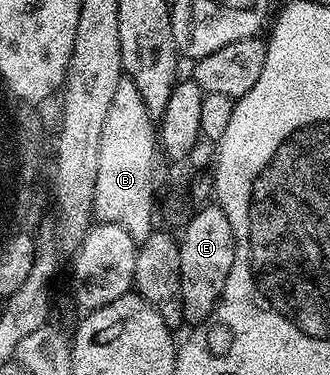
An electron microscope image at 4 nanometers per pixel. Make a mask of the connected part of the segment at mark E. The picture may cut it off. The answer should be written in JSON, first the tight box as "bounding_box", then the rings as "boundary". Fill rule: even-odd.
{"bounding_box":[178,203,234,323],"boundary":[[[206,203],[202,210],[195,212],[181,230],[178,241],[180,255],[180,287],[183,289],[183,315],[187,322],[201,323],[218,306],[222,298],[224,283],[228,279],[228,271],[232,271],[232,259],[234,258],[234,236],[232,235],[232,223],[228,223],[228,215],[216,203]]]}

